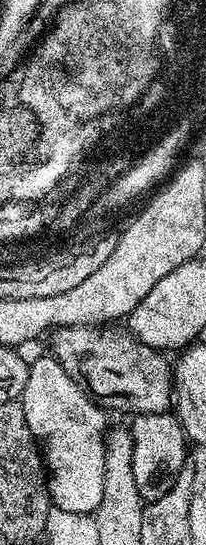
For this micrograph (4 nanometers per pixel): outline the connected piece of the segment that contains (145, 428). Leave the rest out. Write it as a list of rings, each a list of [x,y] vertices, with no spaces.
[[[170,410],[136,415],[130,420],[129,430],[133,437],[133,481],[137,481],[137,493],[143,498],[144,504],[152,503],[157,501],[157,497],[165,497],[165,493],[169,493],[177,473],[188,462],[189,440],[187,434],[183,432],[178,417]]]

